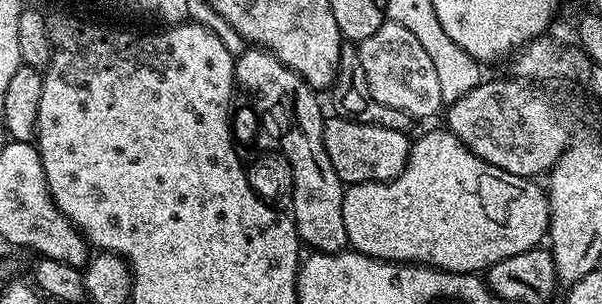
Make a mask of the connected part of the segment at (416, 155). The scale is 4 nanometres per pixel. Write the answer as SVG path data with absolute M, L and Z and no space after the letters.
M448 128L442 130L430 130L427 134L422 134L417 139L413 139L410 147L410 155L406 161L404 172L400 176L393 178L391 182L355 182L345 187L342 196L342 211L344 212L344 232L347 243L358 253L364 256L379 258L382 262L412 262L420 266L433 266L436 270L447 270L457 274L478 274L495 266L500 260L508 260L508 256L523 254L535 249L538 242L547 237L549 228L549 200L547 191L537 181L512 176L512 172L504 172L476 156L469 148L461 142Z

